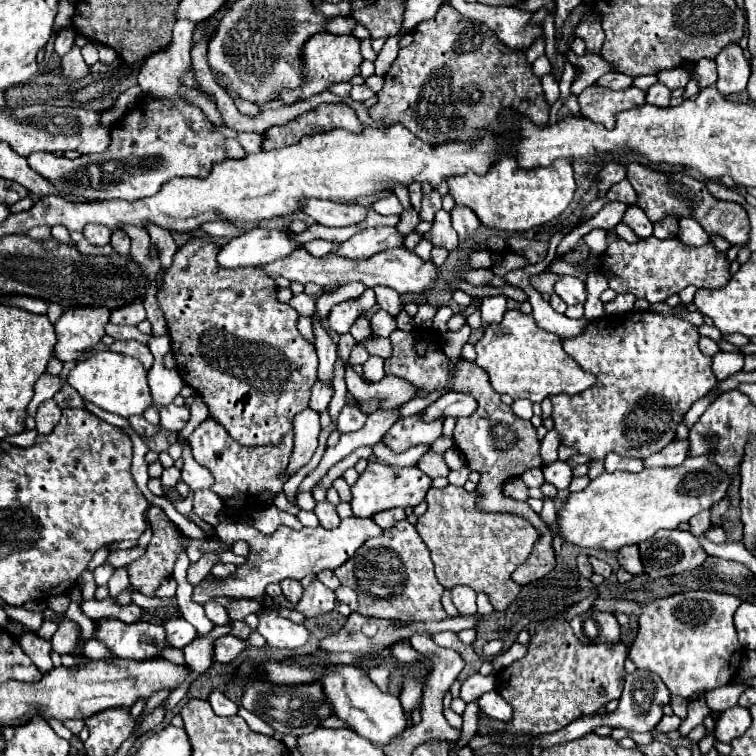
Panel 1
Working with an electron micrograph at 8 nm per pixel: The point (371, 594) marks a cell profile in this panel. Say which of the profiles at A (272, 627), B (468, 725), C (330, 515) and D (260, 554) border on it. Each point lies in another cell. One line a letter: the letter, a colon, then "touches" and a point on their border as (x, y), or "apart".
A: apart
B: apart
C: apart
D: touches (358, 549)

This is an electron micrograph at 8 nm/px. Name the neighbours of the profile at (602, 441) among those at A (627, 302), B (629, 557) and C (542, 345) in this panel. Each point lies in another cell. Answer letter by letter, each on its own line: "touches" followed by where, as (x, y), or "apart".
A: touches (619, 313)
B: apart
C: touches (581, 368)

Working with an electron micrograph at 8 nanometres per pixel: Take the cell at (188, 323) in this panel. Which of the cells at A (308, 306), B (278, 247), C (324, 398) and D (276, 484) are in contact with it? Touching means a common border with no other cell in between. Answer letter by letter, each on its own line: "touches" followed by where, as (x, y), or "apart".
A: touches (294, 308)
B: touches (232, 268)
C: touches (310, 395)
D: touches (242, 444)

